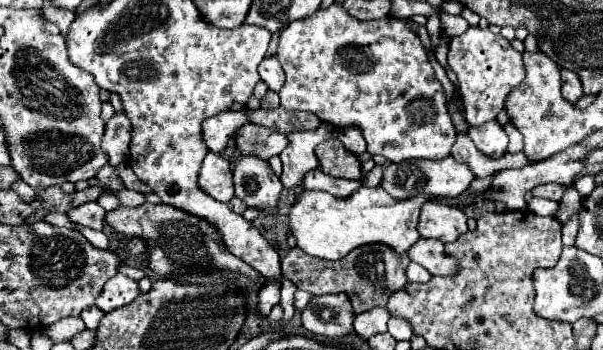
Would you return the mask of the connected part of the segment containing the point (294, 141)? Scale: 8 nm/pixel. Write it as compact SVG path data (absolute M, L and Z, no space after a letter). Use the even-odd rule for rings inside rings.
M321 123L321 127L309 133L289 133L287 135L289 145L281 153L281 161L283 161L281 183L285 189L293 189L301 185L305 175L317 167L317 157L313 151L321 141L333 135L335 135L333 125L325 125L325 123Z

